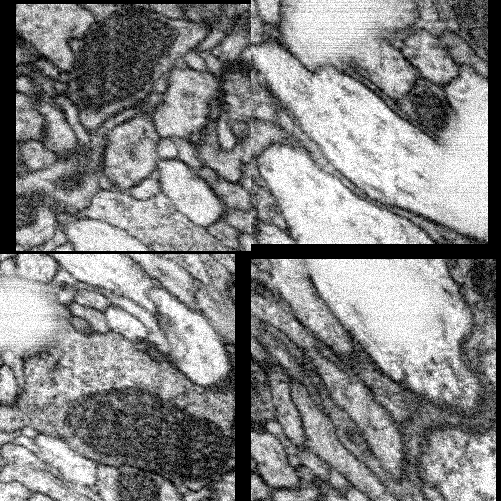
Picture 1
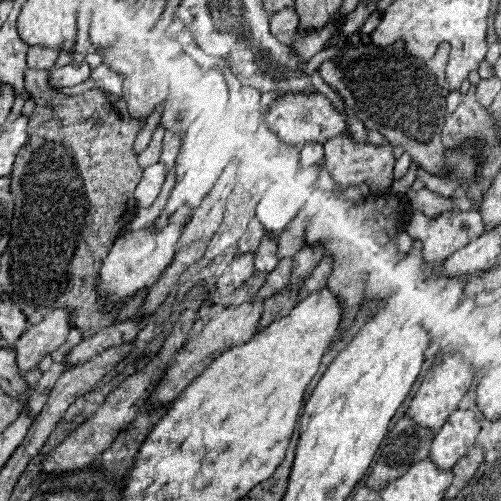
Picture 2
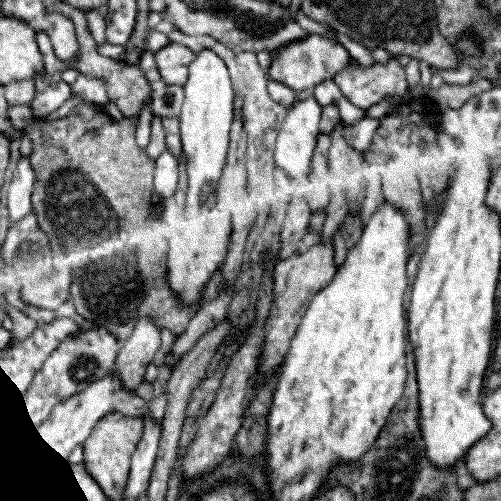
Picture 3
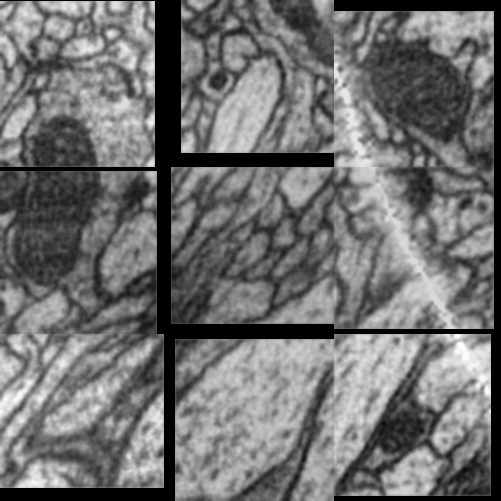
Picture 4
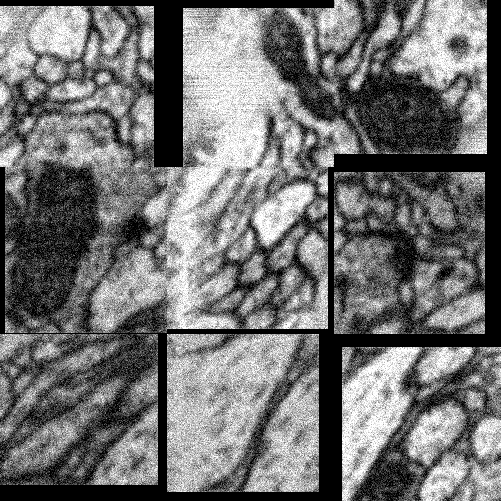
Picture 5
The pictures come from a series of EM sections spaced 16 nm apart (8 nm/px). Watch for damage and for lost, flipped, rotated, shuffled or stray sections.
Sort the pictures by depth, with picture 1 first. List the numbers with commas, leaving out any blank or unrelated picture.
1, 2, 3, 4, 5

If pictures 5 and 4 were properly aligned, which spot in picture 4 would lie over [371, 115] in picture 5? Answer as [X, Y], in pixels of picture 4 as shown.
[379, 86]

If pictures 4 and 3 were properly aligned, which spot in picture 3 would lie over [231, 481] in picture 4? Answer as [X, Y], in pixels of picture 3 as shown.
[359, 434]

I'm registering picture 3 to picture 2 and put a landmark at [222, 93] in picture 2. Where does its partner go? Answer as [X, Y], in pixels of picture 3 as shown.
[220, 65]

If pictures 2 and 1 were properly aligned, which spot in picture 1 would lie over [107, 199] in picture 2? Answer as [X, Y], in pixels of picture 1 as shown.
[134, 369]

